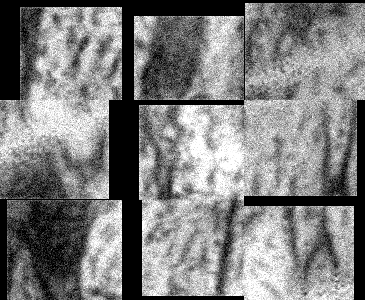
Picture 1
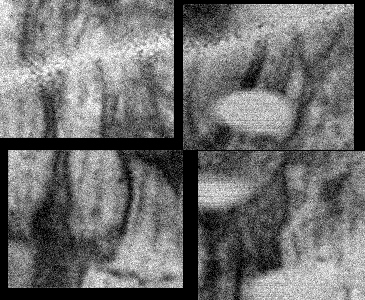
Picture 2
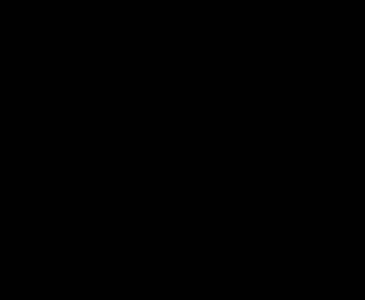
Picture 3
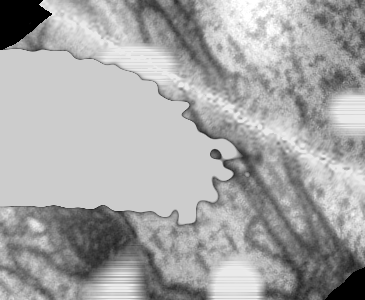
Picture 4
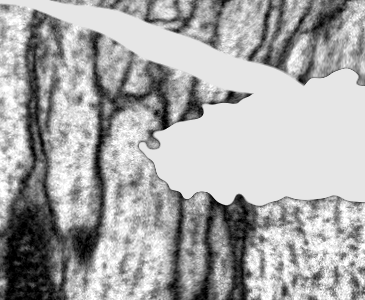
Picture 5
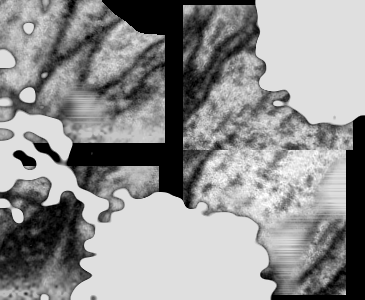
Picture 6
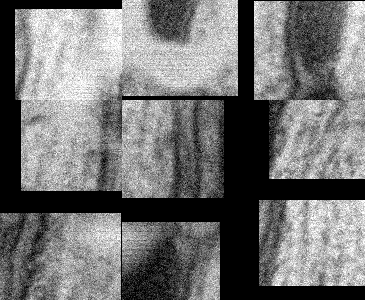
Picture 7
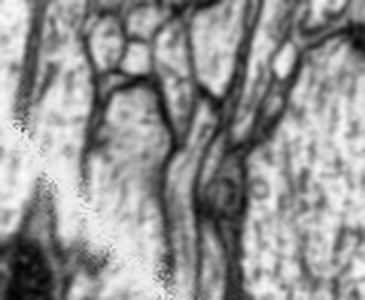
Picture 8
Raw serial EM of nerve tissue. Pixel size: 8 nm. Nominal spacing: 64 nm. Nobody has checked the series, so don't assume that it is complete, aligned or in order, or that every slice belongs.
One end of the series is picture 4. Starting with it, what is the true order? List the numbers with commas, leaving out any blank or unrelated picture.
4, 7, 6, 1, 5, 8, 2

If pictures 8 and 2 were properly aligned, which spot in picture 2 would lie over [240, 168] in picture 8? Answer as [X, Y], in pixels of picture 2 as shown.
[277, 182]

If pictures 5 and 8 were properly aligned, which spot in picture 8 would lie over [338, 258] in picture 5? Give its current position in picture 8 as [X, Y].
[341, 244]

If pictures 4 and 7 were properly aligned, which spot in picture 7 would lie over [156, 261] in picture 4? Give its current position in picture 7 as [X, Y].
[199, 13]

